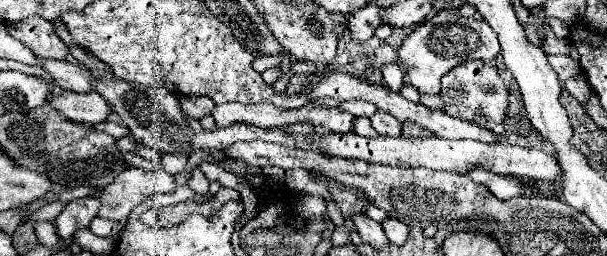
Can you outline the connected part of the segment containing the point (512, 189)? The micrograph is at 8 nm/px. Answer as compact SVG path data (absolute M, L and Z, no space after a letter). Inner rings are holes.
M481 166L465 172L475 184L485 186L491 194L495 194L499 200L511 200L515 196L543 196L533 184L531 178L517 178L517 176L505 176L495 174L491 170L485 170Z

